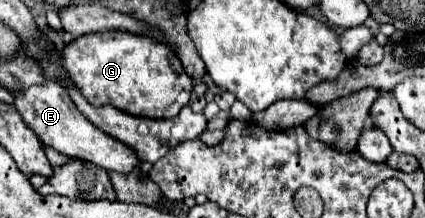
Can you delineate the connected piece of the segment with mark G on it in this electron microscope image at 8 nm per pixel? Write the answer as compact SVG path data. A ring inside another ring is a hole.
M127 30L75 38L63 48L63 60L69 76L93 106L109 104L133 116L173 118L189 102L193 90L193 80L167 44L143 34L127 34Z

